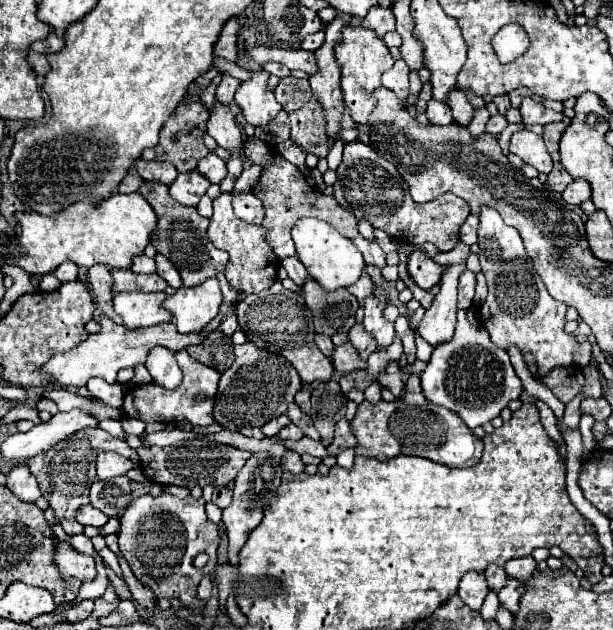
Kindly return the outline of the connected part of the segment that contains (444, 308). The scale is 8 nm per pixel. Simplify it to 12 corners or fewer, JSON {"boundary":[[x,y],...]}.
{"boundary":[[465,265],[443,267],[439,293],[417,333],[439,345],[455,333]]}

